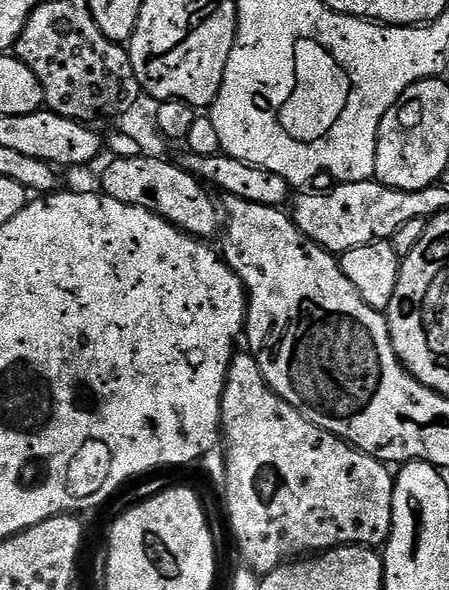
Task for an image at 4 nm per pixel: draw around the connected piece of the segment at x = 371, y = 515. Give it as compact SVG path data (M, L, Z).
M251 354L233 355L226 382L222 390L222 406L220 407L220 431L223 443L226 445L224 453L225 480L222 485L224 491L224 504L228 507L228 524L232 527L232 536L236 539L236 548L245 565L257 574L267 574L280 568L283 564L295 561L297 558L307 557L309 554L330 552L333 548L371 548L373 550L384 546L391 533L391 512L392 512L392 486L394 472L389 465L382 460L375 460L370 454L359 452L346 440L339 436L330 434L318 426L314 426L294 406L290 406L275 390L268 385L262 370L258 366L255 356Z

